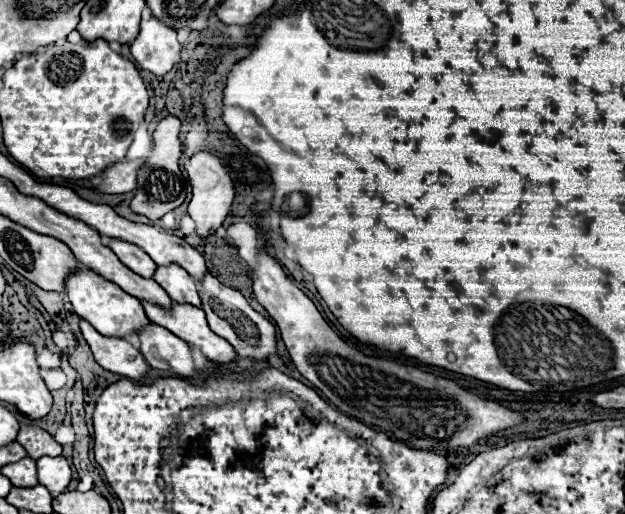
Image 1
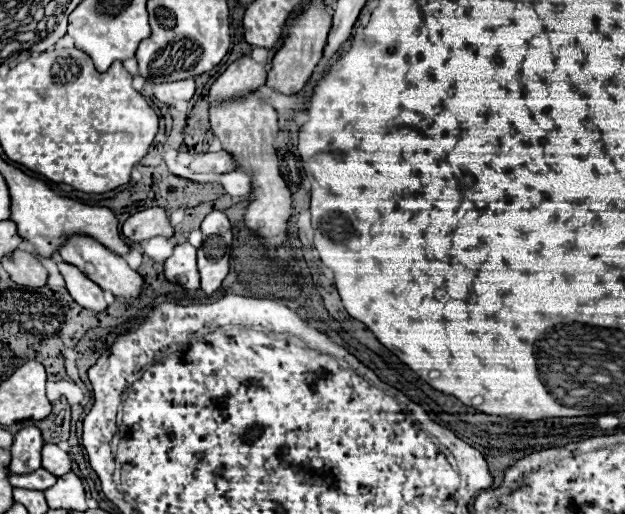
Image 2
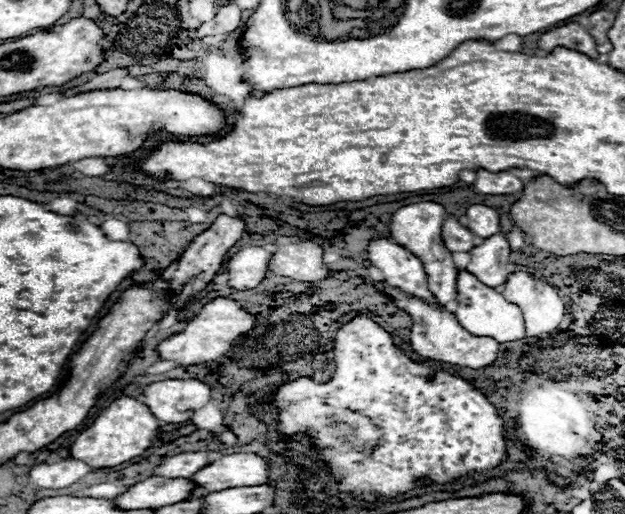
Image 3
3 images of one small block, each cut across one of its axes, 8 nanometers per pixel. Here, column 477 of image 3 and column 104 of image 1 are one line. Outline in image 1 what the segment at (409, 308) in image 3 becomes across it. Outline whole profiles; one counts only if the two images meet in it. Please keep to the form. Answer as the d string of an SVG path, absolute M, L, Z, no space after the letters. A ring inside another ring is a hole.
M80 318L80 330L92 348L96 362L102 368L114 374L128 376L132 380L144 380L148 376L150 368L146 366L146 360L142 358L140 350L136 350L130 342L126 342L124 338L102 336L82 318Z

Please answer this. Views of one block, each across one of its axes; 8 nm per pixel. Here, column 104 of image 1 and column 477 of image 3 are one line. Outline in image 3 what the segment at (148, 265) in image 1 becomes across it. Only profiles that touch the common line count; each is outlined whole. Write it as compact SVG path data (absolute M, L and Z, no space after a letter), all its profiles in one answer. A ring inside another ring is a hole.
M448 216L444 220L442 232L450 252L470 252L478 244L478 238L468 228L464 228L454 216Z

